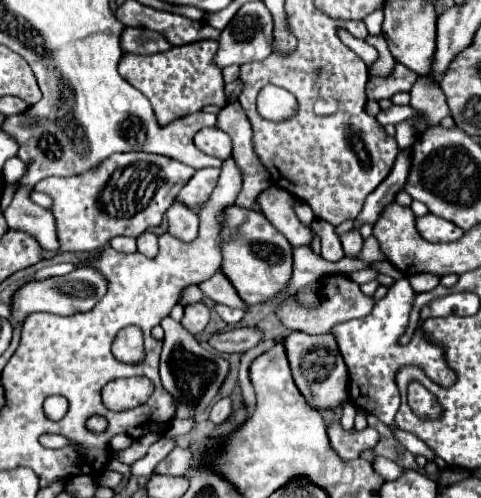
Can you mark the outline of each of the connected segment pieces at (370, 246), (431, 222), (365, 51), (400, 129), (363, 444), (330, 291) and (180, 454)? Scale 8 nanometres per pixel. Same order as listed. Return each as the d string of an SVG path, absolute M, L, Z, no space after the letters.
M373 236L365 240L365 246L363 246L363 250L361 250L361 256L359 256L359 258L361 258L361 260L367 260L367 262L385 260L385 256L381 254L381 250L379 250L379 244L377 244L377 240L375 240Z
M427 214L423 218L417 218L417 230L419 234L429 242L455 242L463 236L463 230L435 214Z
M345 30L339 32L339 38L345 42L345 46L349 46L353 52L357 52L357 54L363 58L363 62L365 62L367 66L371 66L379 57L378 51L371 46L371 44L367 44L365 40L353 38L353 36L351 36L349 32L345 32Z
M403 122L401 126L397 126L397 134L395 134L395 138L397 138L399 148L409 148L409 146L417 140L417 134L415 134L413 124Z
M329 422L327 434L331 440L333 450L343 458L343 460L355 460L361 456L361 452L373 448L379 442L379 432L373 428L365 430L345 430L341 422Z
M325 276L323 278L323 288L321 288L321 306L315 310L305 310L301 308L293 298L283 300L277 306L277 316L281 318L281 322L291 328L291 330L301 330L305 334L323 334L327 330L333 328L333 324L337 322L347 322L353 318L361 318L367 316L375 306L375 300L369 300L369 296L365 296L359 290L359 284L351 282L347 276Z
M175 448L161 464L157 464L157 474L173 474L183 476L191 468L191 450L187 448Z

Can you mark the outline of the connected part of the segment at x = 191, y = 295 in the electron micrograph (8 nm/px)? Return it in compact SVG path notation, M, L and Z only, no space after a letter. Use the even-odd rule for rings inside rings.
M191 285L182 292L179 303L180 304L196 303L201 301L202 298L203 293L198 287L198 285Z

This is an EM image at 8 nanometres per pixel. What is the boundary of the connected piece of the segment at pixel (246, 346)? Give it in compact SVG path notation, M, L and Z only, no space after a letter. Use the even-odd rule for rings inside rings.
M235 328L229 332L219 332L209 340L209 344L217 352L239 352L239 354L251 350L257 342L261 342L261 332L255 328Z

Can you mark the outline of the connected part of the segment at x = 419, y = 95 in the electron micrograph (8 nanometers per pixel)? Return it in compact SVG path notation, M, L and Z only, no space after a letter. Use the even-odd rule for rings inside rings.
M419 76L417 82L411 88L411 106L419 112L425 114L425 118L429 118L429 122L441 122L445 116L449 116L449 106L447 102L437 96L443 94L439 84L433 78L427 76Z

